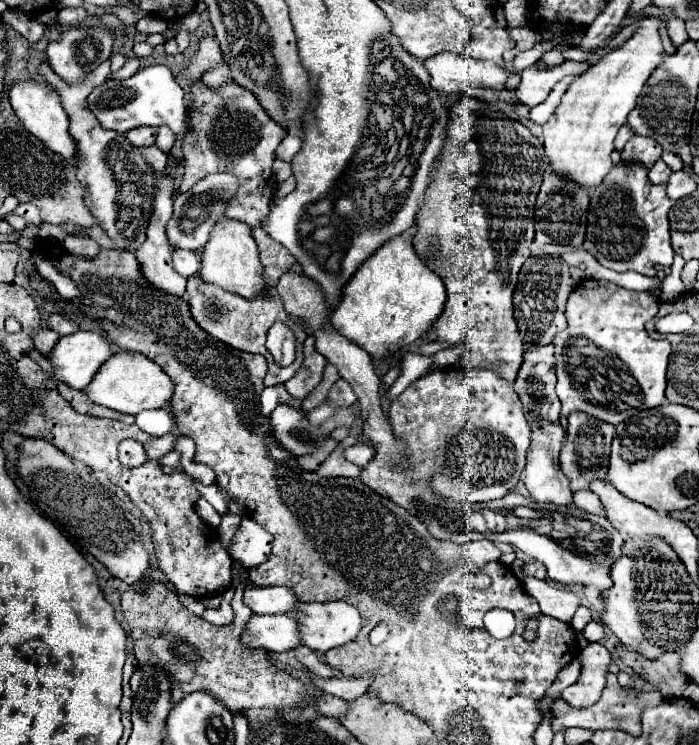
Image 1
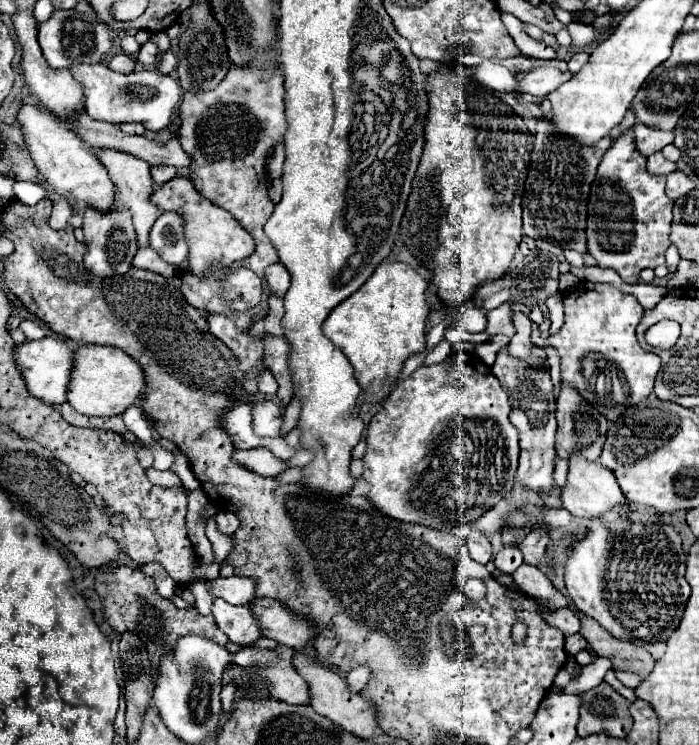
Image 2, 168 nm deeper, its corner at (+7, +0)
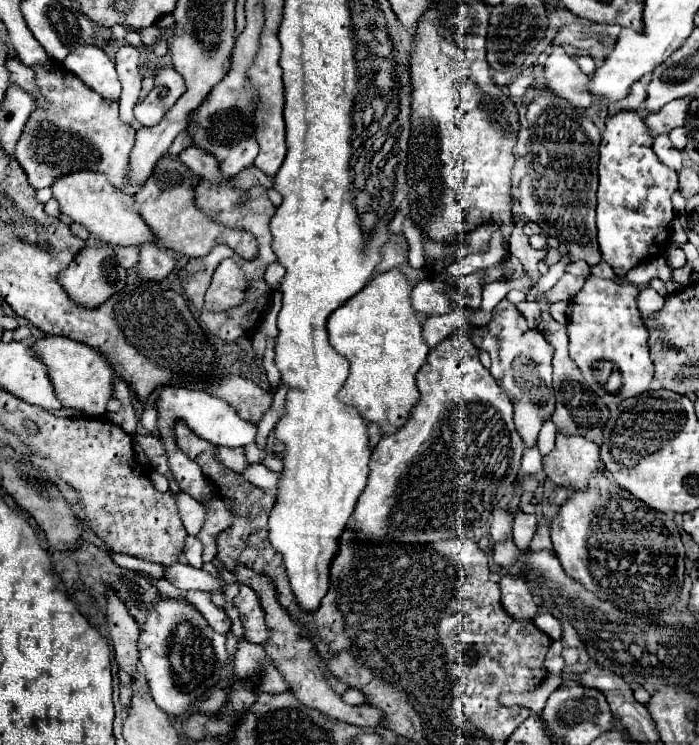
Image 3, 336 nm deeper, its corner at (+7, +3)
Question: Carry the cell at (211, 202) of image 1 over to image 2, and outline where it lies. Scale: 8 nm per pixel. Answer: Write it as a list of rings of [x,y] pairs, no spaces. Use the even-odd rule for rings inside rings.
[[[162,213],[150,231],[150,247],[170,265],[182,265],[188,257],[182,217],[178,213]]]

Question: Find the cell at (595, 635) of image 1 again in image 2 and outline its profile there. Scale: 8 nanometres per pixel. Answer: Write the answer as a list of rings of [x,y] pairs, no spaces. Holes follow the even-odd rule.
[[[572,635],[572,637],[566,637],[566,655],[570,655],[570,657],[574,657],[578,651],[582,651],[582,649],[586,649],[586,641],[584,641],[584,637],[582,635]]]

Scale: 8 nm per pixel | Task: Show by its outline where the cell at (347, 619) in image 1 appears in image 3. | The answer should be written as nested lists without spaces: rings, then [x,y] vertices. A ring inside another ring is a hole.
[[[240,584],[240,592],[234,598],[234,606],[238,608],[240,620],[246,628],[246,640],[254,644],[264,644],[270,638],[270,628],[266,626],[258,594],[250,586]]]

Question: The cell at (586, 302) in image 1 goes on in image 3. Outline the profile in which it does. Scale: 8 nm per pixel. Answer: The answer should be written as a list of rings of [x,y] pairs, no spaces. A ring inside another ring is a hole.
[[[588,276],[582,290],[572,300],[572,318],[568,322],[570,356],[578,364],[586,382],[594,380],[594,362],[614,362],[622,374],[618,398],[632,398],[648,390],[654,378],[654,362],[648,356],[648,332],[638,310],[638,288],[624,280],[616,284],[606,278]]]

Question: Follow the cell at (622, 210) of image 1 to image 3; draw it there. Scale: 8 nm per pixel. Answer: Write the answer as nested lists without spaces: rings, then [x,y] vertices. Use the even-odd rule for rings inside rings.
[[[620,112],[606,118],[606,130],[600,142],[596,226],[602,260],[622,278],[630,268],[666,252],[672,220],[676,218],[670,198],[678,188],[678,172],[656,160],[650,142],[652,138],[644,128],[644,120],[636,112]]]

